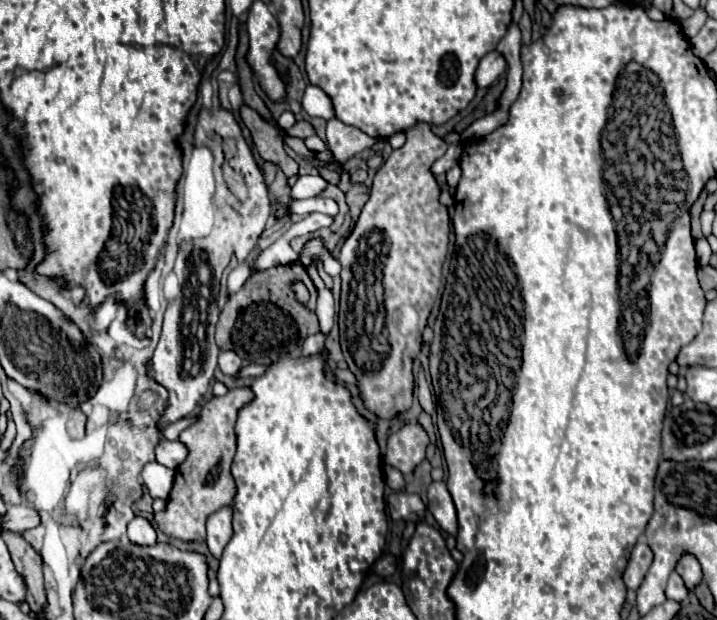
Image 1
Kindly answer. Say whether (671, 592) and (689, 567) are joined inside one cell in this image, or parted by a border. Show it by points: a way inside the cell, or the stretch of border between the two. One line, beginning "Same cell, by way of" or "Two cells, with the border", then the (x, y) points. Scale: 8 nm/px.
Two cells, with the border (675, 570), (678, 572), (678, 575), (680, 575), (680, 577), (682, 577), (682, 579), (684, 580), (684, 585), (686, 585), (686, 587), (692, 591)

